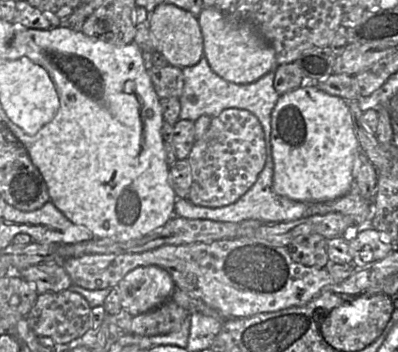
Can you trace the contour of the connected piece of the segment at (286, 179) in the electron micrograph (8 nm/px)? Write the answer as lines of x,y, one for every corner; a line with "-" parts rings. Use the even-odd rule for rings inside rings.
306,80
305,85
281,95
271,113
272,190
280,196
304,203
328,202
348,194
354,187
353,161
360,149
345,100
323,92
315,83

